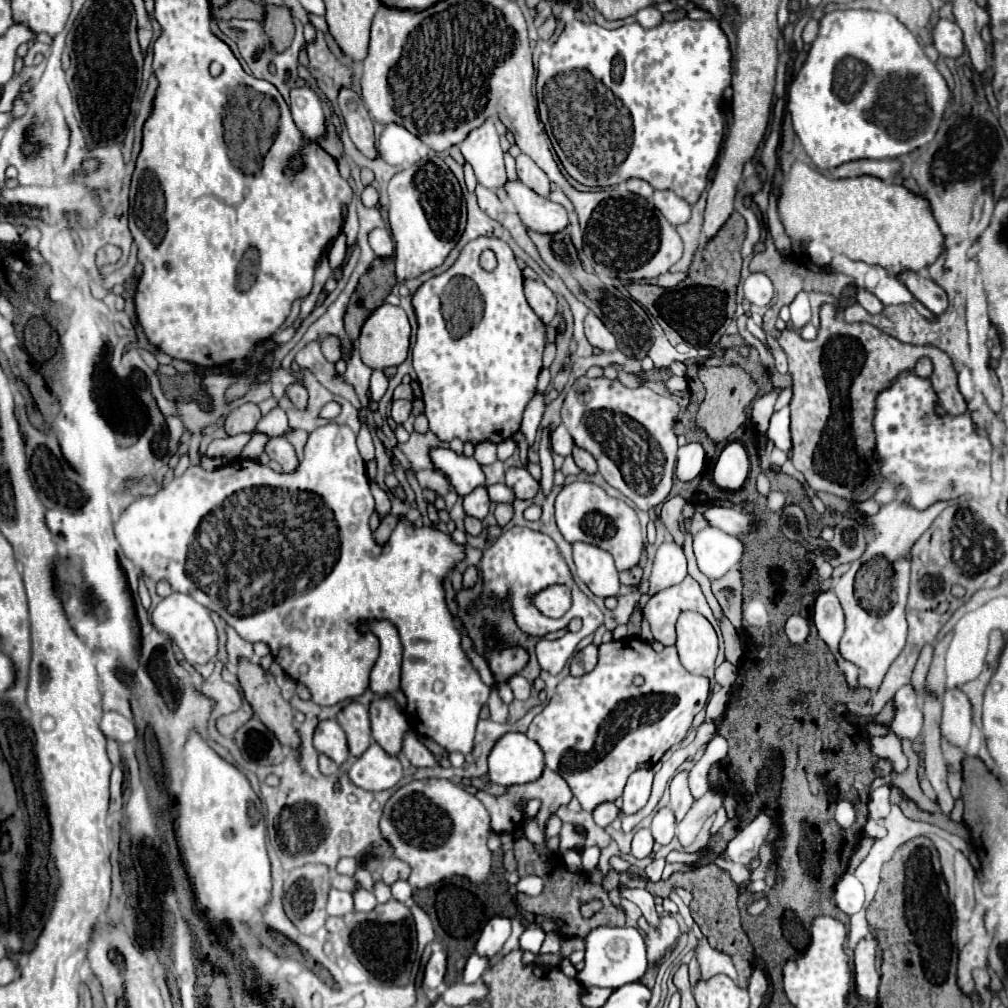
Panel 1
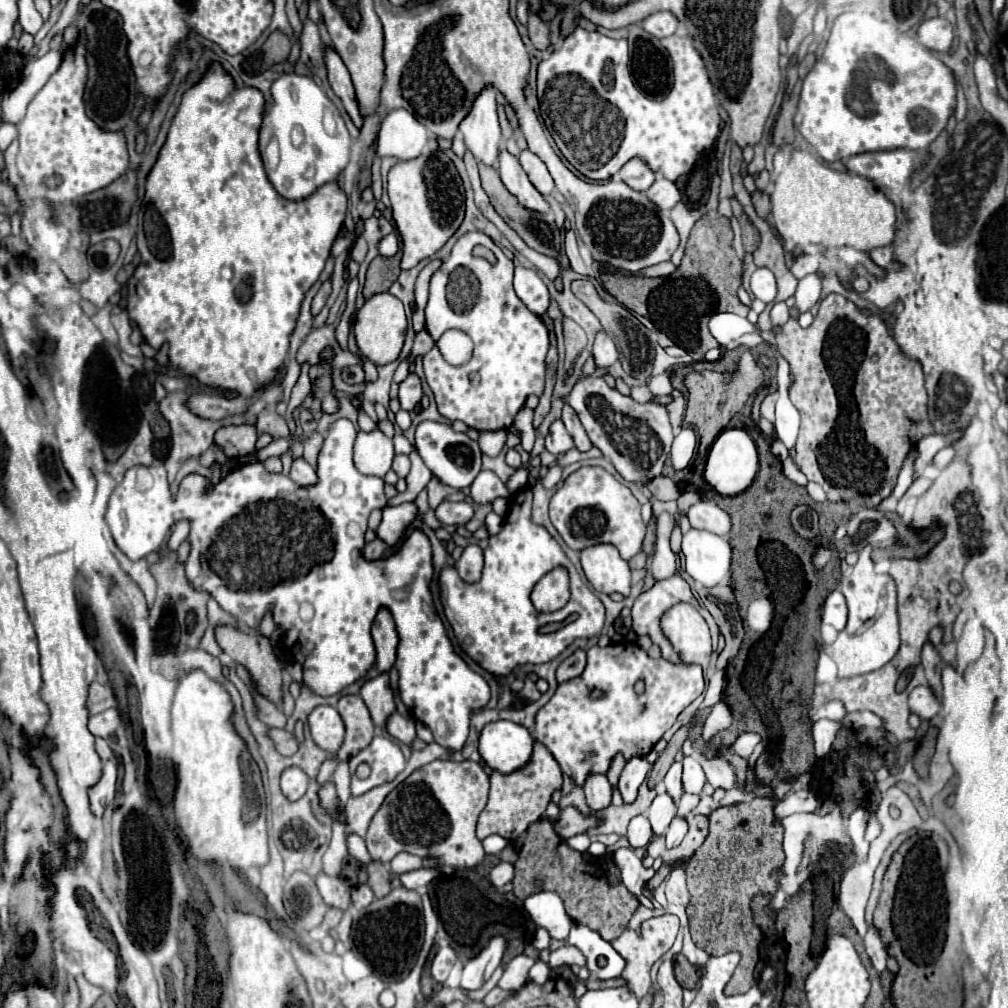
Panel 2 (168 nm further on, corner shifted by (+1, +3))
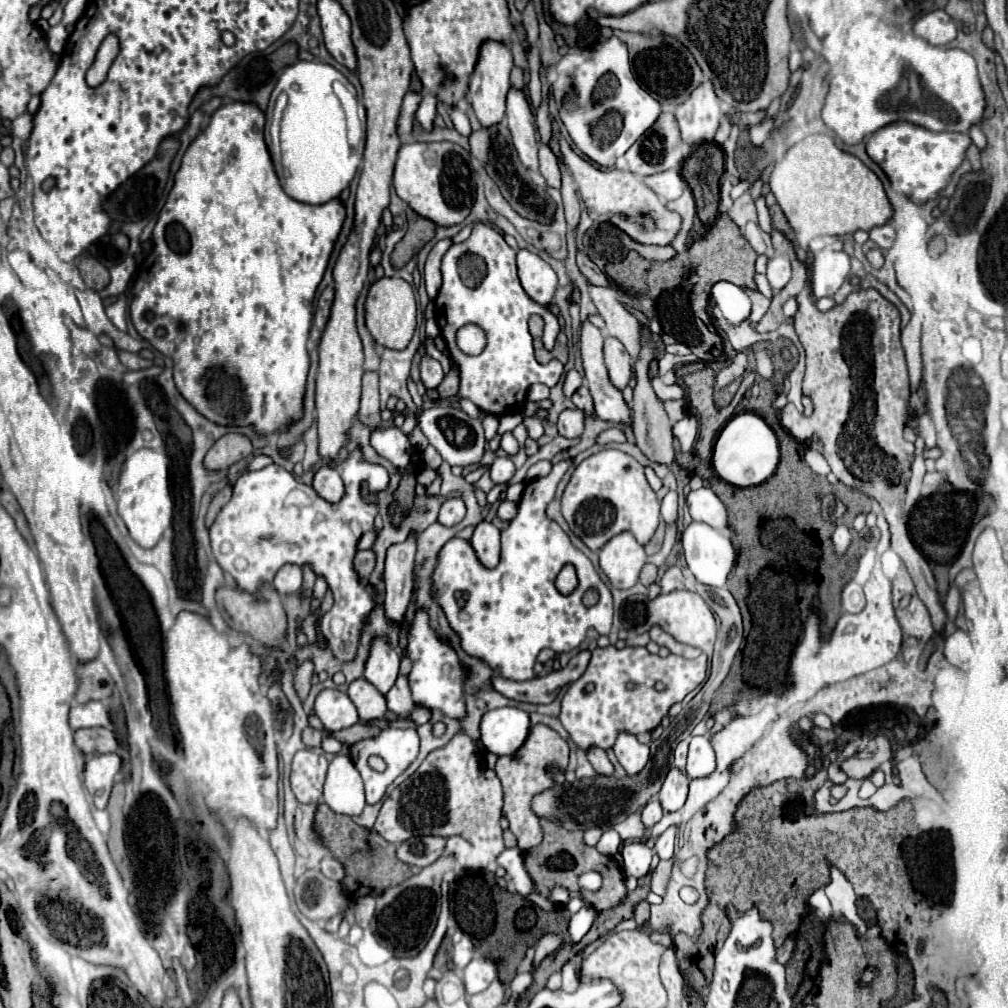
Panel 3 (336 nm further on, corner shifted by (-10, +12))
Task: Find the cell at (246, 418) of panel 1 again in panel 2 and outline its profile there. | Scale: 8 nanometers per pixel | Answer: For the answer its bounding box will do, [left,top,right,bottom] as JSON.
[214,424,258,458]

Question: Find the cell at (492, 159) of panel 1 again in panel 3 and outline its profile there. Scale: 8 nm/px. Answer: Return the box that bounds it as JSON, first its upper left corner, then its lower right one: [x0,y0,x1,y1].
[469,41,513,125]

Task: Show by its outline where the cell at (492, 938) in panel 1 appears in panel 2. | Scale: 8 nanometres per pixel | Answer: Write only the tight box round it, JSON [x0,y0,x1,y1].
[460,934,506,992]

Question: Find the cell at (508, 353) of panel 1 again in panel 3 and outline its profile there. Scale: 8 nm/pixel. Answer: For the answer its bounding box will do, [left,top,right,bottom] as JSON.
[435,223,563,415]

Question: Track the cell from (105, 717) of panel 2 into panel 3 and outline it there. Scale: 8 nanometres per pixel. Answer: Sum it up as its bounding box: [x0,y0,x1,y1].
[69,701,113,729]

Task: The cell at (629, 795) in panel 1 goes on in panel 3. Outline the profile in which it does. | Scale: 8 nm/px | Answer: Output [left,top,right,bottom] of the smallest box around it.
[613,731,649,773]

